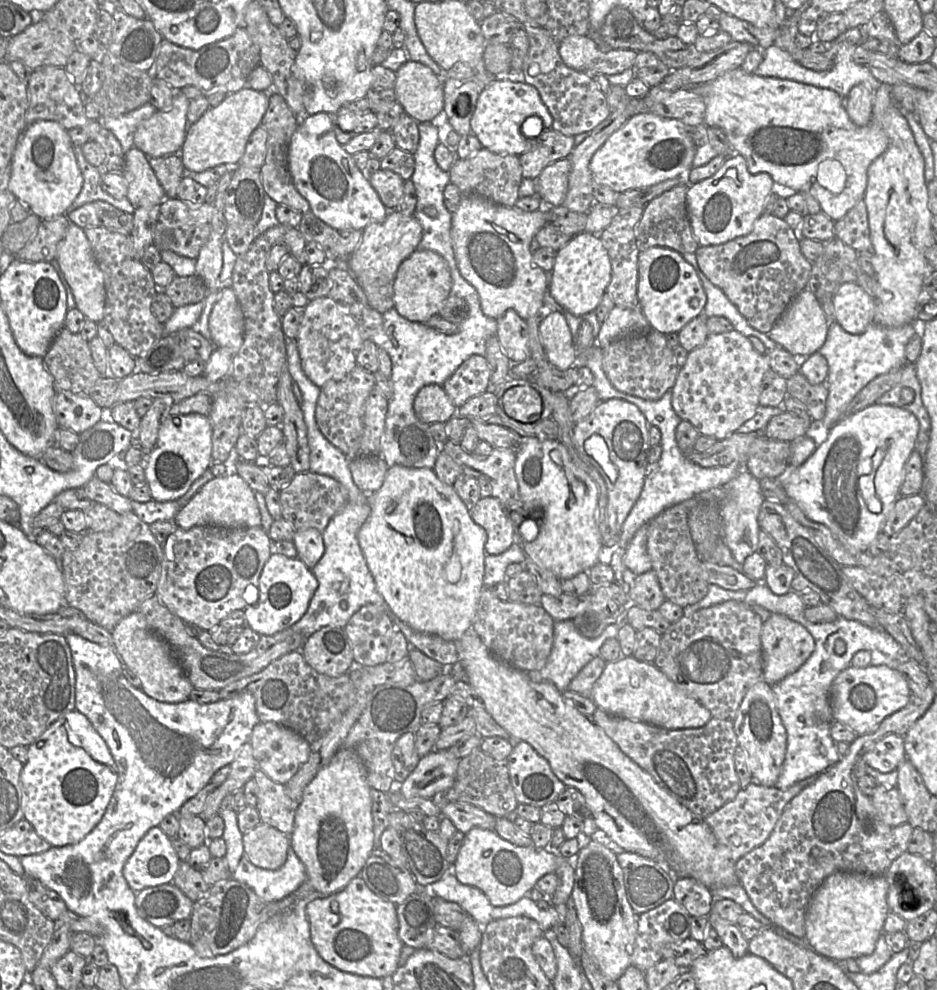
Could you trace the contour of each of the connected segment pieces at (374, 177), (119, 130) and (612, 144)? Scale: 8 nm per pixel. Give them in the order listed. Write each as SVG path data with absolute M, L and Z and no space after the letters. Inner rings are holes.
M379 169L369 175L368 181L387 210L397 210L404 196L404 180L401 176L391 170Z
M150 103L118 117L101 116L98 121L111 131L121 144L124 153L134 147L134 134L138 125L149 119L157 109Z
M653 113L637 114L611 134L591 158L589 169L595 183L617 193L656 185L674 178L684 178L693 168L696 147L691 128L677 119Z

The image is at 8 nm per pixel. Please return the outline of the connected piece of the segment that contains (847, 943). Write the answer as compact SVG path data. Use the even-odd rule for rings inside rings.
M837 871L826 877L813 893L805 916L805 938L813 950L833 961L873 953L883 932L889 907L888 882L884 875Z

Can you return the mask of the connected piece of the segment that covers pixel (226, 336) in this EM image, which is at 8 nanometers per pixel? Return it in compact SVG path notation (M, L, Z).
M232 287L224 288L209 316L209 330L217 347L237 354L244 338L244 318Z

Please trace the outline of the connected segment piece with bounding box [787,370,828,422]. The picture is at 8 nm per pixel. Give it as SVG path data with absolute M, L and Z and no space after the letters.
M799 370L799 372L787 379L787 395L804 403L814 422L821 422L824 419L828 397L826 383L813 385Z

